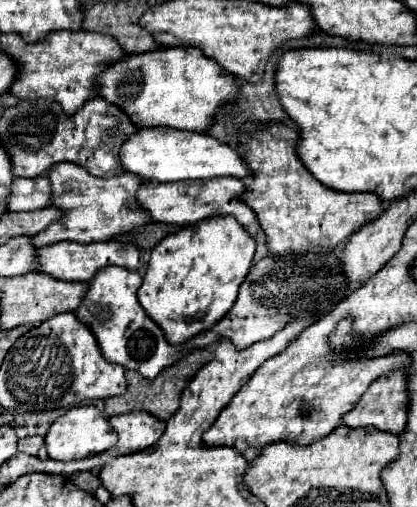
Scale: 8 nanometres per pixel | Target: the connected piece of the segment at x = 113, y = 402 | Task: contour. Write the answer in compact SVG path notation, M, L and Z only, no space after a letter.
M209 345L209 347L203 347L203 349L195 349L193 353L185 355L179 363L175 363L173 367L165 369L157 379L149 381L145 377L141 377L139 373L135 371L127 371L127 393L121 395L121 397L111 397L111 399L105 399L105 413L109 417L113 415L119 415L119 413L129 413L129 411L135 411L135 409L141 409L141 411L147 411L151 415L155 415L157 419L161 421L167 421L171 415L175 415L175 411L179 409L179 399L181 399L181 393L183 393L183 387L187 387L187 383L195 377L195 371L199 371L199 367L207 365L211 361L211 355L215 351L215 345Z

